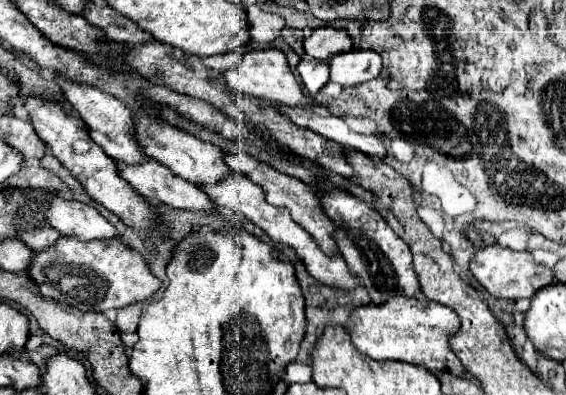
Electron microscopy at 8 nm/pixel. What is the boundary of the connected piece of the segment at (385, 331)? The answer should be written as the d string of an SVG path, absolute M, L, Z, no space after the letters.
M393 297L383 305L371 303L367 307L359 307L351 317L351 341L363 355L377 361L407 361L429 371L449 371L451 375L461 377L463 365L449 347L449 335L457 333L461 321L451 307L429 299Z

